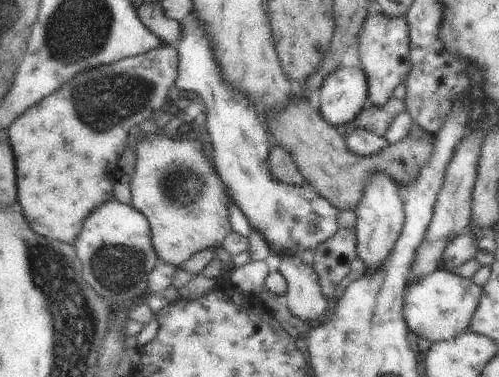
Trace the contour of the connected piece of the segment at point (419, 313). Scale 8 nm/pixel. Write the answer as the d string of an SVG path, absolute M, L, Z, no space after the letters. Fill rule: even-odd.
M445 269L435 270L431 276L407 289L406 319L410 329L431 343L455 340L465 334L481 304L483 288L472 278Z

